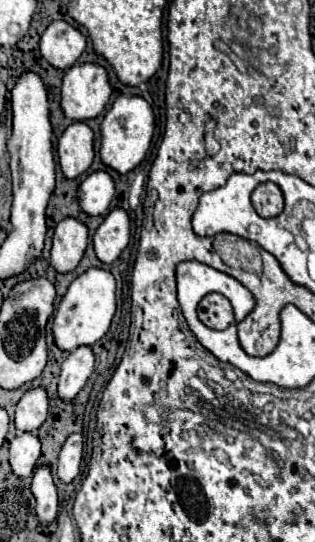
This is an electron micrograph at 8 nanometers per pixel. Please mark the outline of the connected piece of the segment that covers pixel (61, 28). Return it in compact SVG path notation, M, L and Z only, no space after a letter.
M54 20L40 38L40 54L56 68L70 68L86 48L84 34L66 20Z

